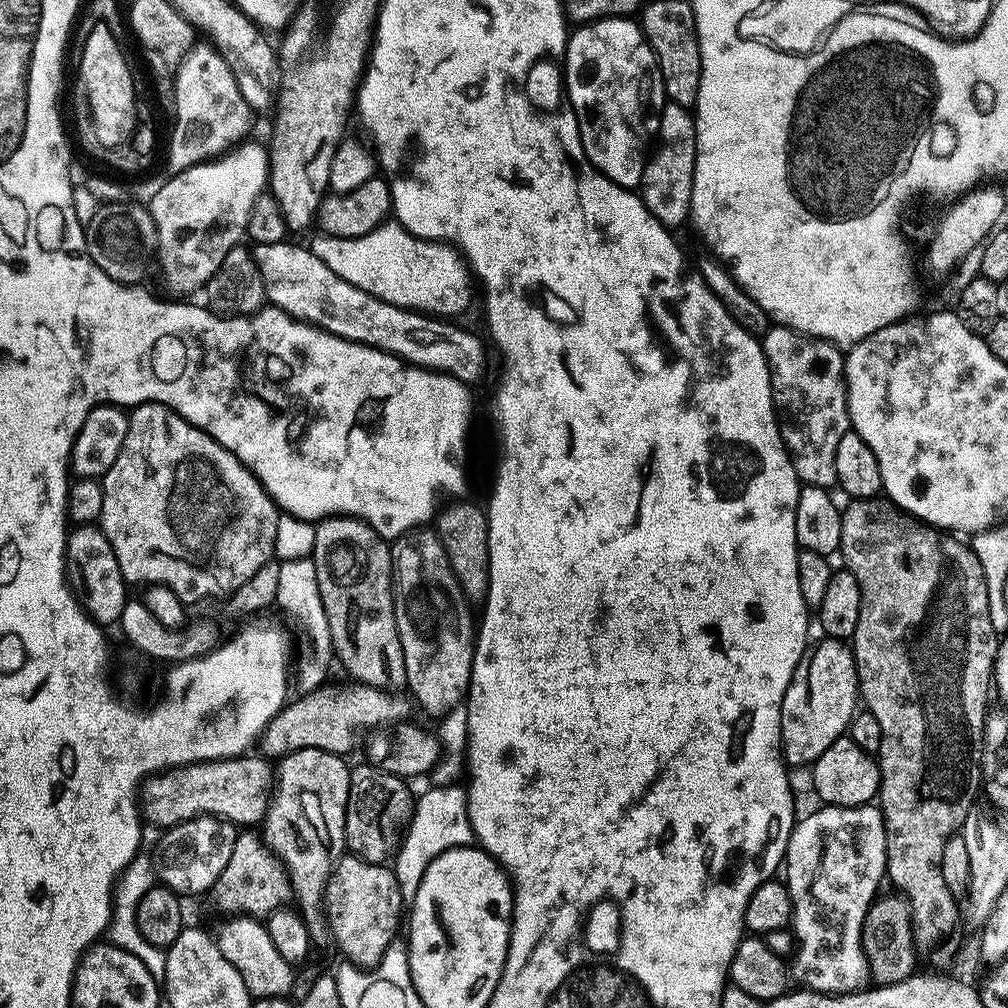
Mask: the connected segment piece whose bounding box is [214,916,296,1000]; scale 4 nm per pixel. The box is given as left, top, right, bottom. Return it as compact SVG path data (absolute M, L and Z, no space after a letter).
M237 916L225 919L225 924L221 926L220 933L215 933L214 939L218 950L238 970L242 982L246 982L246 990L249 996L265 1000L266 998L281 998L289 995L288 991L292 988L296 976L294 966L278 954L274 947L274 942L270 942L270 934L267 927L259 919L250 916Z

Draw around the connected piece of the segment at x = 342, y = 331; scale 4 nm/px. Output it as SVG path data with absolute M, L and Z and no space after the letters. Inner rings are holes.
M257 244L251 249L252 257L256 259L258 270L262 274L264 295L267 303L274 308L281 308L296 320L304 320L315 324L317 328L325 328L330 334L353 340L359 344L368 344L372 348L380 348L384 352L392 352L401 360L416 365L418 368L431 368L444 372L447 376L458 378L464 384L475 386L488 372L488 352L484 344L472 332L459 328L456 322L437 318L431 314L417 312L410 308L399 308L390 302L380 300L374 294L338 278L322 258L315 256L311 247L300 244Z

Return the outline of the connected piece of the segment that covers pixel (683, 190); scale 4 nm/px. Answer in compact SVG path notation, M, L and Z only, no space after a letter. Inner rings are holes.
M665 103L660 112L658 143L644 166L644 177L638 189L644 205L662 222L665 228L676 230L689 219L694 190L694 162L696 161L696 117L681 104Z

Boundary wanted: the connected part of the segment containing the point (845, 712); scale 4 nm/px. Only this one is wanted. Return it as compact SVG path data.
M820 638L814 644L798 662L794 678L782 698L780 747L785 761L792 766L815 764L817 758L826 754L826 749L847 733L848 724L858 711L856 660L851 647L843 640L831 638Z

